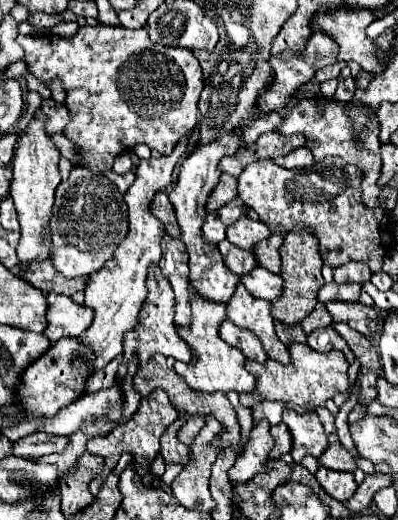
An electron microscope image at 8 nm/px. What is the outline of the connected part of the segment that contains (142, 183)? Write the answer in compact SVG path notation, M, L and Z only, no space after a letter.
M182 138L178 146L174 146L174 152L170 156L142 160L136 168L136 182L130 186L130 190L124 194L124 200L128 204L128 218L130 218L130 230L126 238L120 242L118 250L114 252L114 258L110 258L102 270L92 274L86 284L86 304L94 308L94 320L90 328L80 336L82 342L90 344L96 350L96 370L106 366L112 358L122 354L122 338L126 332L134 330L138 326L138 314L142 310L142 302L146 302L146 278L152 264L158 264L162 258L160 250L160 238L164 234L162 222L152 216L150 202L156 192L164 190L172 182L172 172L180 156L186 152L188 138Z

